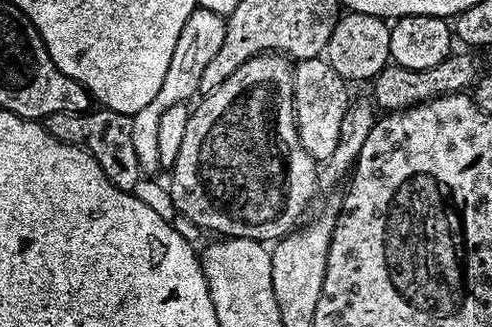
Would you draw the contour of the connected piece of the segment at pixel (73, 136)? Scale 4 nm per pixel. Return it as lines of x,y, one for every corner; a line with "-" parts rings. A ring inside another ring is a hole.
92,108
87,112
59,110
58,113
43,119
42,124
58,140
69,142
72,146
81,146
92,153
102,172
106,172
108,179
119,190
132,192
137,189
136,185
140,178
142,179
142,171
138,154
134,152
134,132
129,115
103,108

